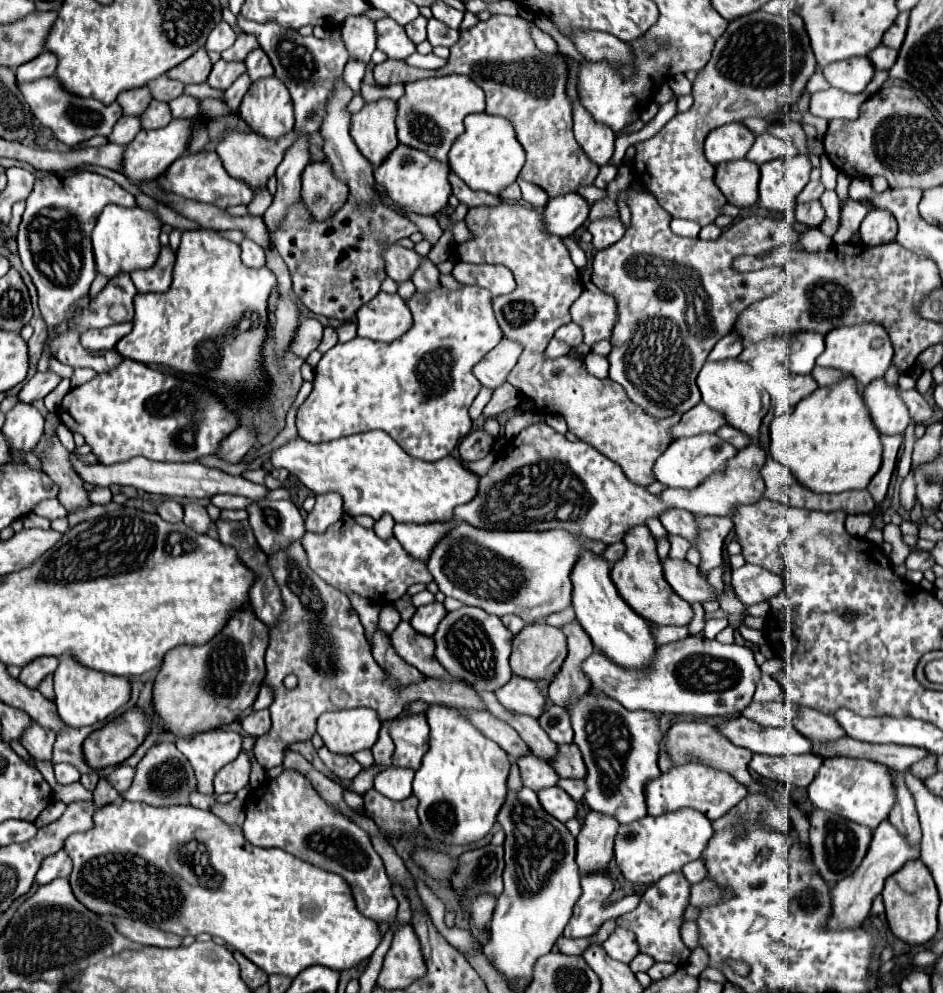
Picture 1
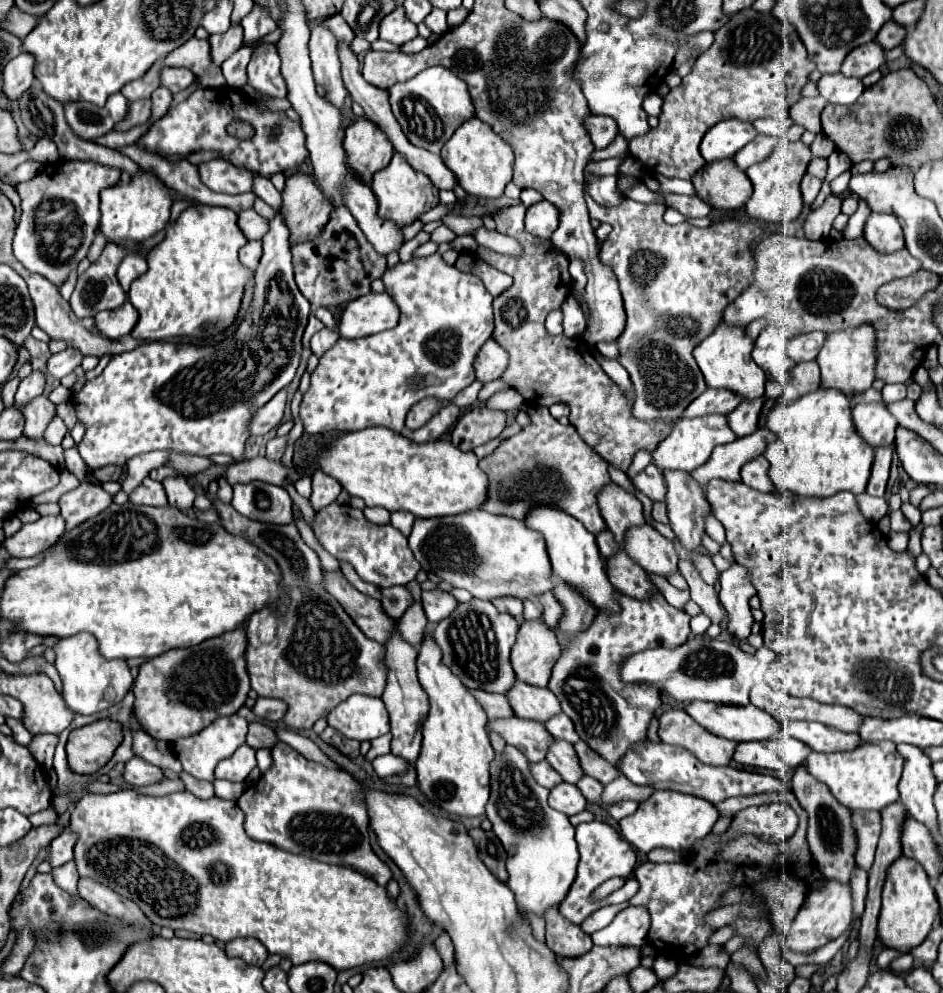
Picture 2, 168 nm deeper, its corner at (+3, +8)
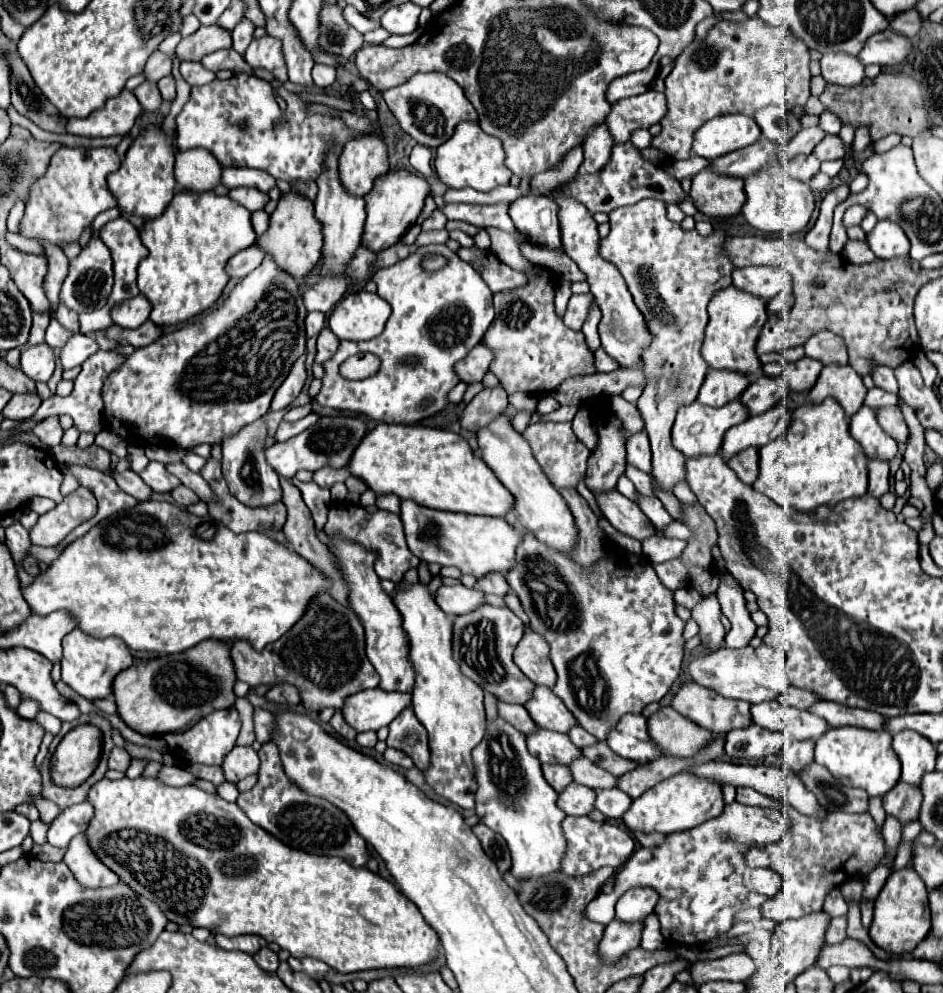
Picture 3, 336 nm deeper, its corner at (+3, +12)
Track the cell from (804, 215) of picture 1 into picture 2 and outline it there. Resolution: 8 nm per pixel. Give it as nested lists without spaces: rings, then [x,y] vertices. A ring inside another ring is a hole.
[[[805,176],[805,178],[803,178],[803,182],[801,182],[803,204],[805,204],[805,206],[809,206],[809,204],[817,198],[819,190],[821,190],[821,182],[819,182],[819,180],[815,180],[815,178],[811,178],[811,176]]]

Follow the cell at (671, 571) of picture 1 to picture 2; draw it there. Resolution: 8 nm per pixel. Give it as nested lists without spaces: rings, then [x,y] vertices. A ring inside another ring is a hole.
[[[649,524],[631,528],[627,532],[627,552],[649,574],[659,574],[659,576],[667,578],[669,574],[677,572],[679,556],[677,556],[673,542],[669,542]]]

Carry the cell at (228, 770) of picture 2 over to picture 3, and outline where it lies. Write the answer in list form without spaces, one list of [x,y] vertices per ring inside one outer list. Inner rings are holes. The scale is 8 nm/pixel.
[[[235,746],[223,762],[223,772],[227,782],[237,784],[239,780],[259,772],[259,756],[251,746]]]

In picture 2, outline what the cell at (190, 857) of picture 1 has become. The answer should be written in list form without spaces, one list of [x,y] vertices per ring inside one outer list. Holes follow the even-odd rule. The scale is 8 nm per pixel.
[[[119,790],[119,792],[111,792],[111,794],[85,794],[75,804],[75,810],[71,812],[69,830],[73,834],[77,834],[75,864],[77,864],[79,876],[81,878],[91,878],[99,884],[105,884],[105,886],[113,888],[115,892],[119,892],[123,898],[135,900],[143,908],[143,914],[157,926],[167,926],[167,928],[173,928],[173,930],[183,928],[183,930],[197,932],[197,934],[211,934],[215,940],[221,940],[221,942],[253,936],[259,942],[263,942],[263,946],[267,948],[269,954],[279,954],[283,958],[289,958],[295,966],[303,964],[303,962],[311,962],[311,960],[321,960],[321,962],[331,964],[335,970],[347,970],[347,968],[355,968],[355,966],[361,966],[361,964],[367,964],[367,962],[387,958],[395,950],[399,950],[399,946],[407,940],[407,916],[397,908],[395,902],[391,902],[385,888],[379,888],[371,878],[363,876],[361,872],[357,872],[353,868],[315,862],[307,856],[291,854],[287,850],[281,850],[281,848],[273,846],[273,844],[251,840],[243,830],[241,808],[235,802],[229,802],[229,800],[221,800],[221,798],[199,800],[187,790],[185,792],[173,792],[173,794],[167,794],[167,796],[159,796],[159,798],[143,796],[143,794],[137,794],[133,790]],[[145,876],[147,876],[147,884],[145,884],[147,886],[147,904],[141,900],[141,892],[139,892],[139,888],[143,888],[141,880]]]

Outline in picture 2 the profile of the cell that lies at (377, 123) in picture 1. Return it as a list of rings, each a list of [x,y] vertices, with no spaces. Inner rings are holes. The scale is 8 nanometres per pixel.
[[[365,116],[355,118],[355,122],[345,130],[343,148],[347,160],[351,160],[351,168],[355,168],[355,172],[359,172],[367,182],[375,172],[383,170],[393,156],[393,144],[389,138]]]

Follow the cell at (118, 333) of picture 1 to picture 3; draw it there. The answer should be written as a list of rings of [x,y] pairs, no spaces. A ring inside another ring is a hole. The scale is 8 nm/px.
[[[139,294],[131,300],[123,300],[123,304],[117,304],[111,310],[111,318],[121,328],[137,328],[149,318],[151,310],[151,302],[143,294]]]

